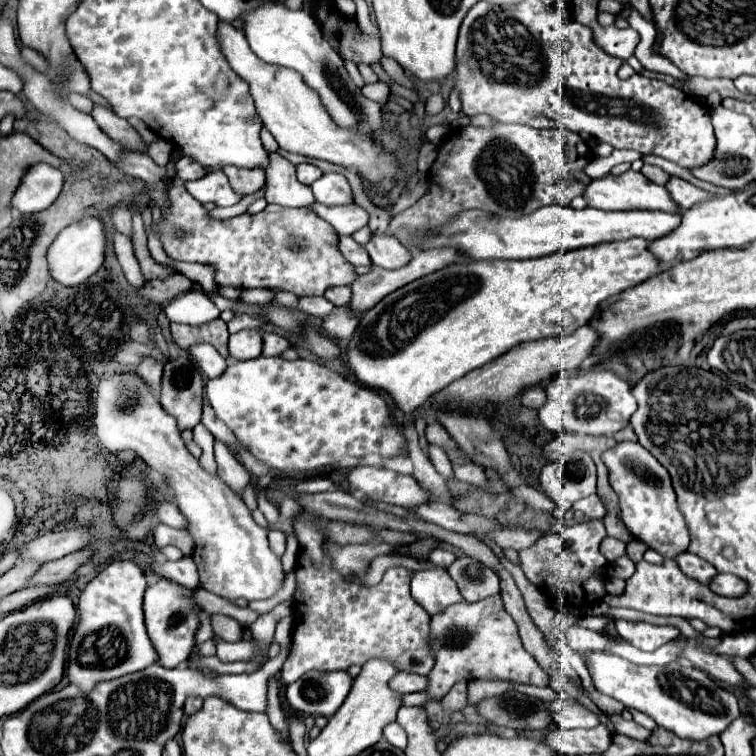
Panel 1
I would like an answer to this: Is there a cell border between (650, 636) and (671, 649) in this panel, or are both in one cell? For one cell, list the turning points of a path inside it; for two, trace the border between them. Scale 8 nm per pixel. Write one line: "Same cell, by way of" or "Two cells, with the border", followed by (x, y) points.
Two cells, with the border (623, 642), (631, 644), (641, 651), (651, 652), (681, 636)

